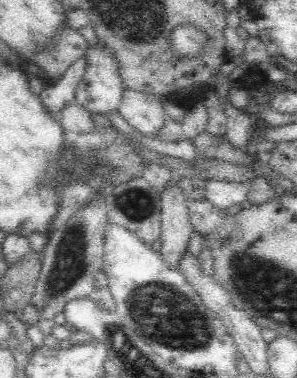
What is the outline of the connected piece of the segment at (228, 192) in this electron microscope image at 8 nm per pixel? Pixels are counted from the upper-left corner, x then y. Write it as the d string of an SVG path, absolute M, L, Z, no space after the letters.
M205 180L204 199L217 208L231 211L246 205L247 184L222 180Z

